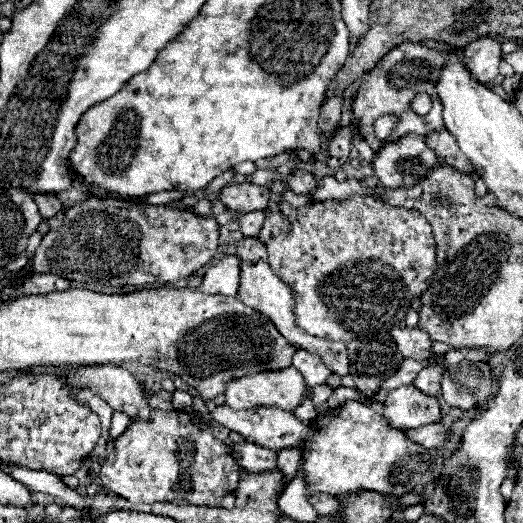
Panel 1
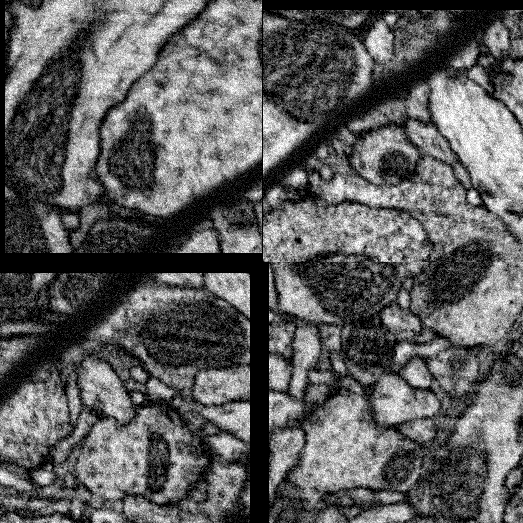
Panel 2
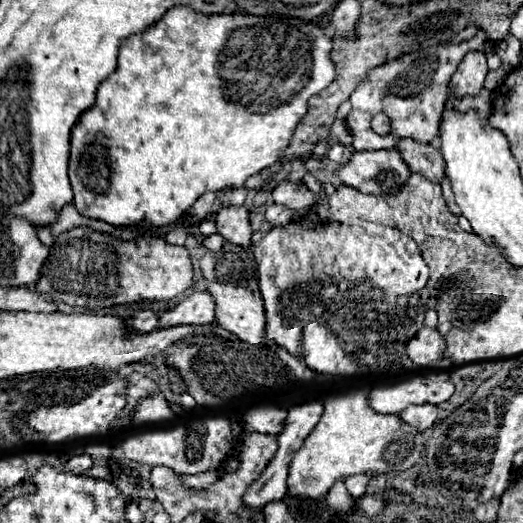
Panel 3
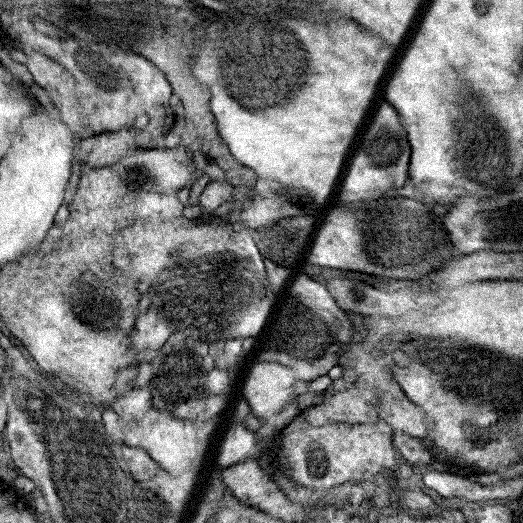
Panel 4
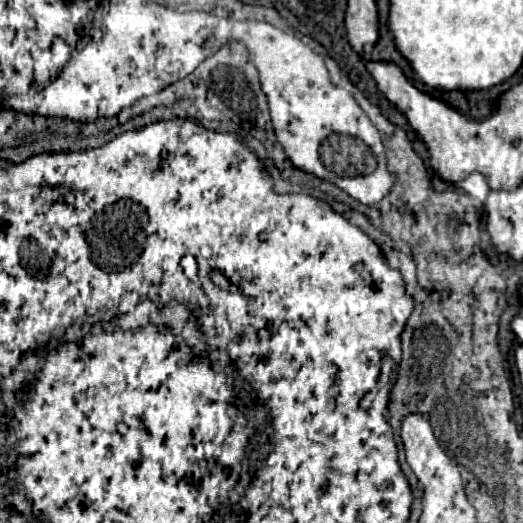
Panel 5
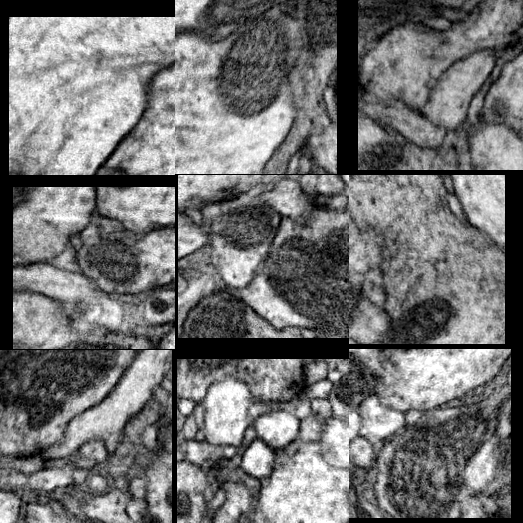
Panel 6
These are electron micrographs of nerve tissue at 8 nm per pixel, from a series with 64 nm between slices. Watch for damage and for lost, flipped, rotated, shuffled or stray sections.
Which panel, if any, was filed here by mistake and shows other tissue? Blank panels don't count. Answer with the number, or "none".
5

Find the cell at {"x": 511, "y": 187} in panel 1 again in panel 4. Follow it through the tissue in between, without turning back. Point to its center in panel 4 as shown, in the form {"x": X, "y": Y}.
{"x": 3, "y": 226}

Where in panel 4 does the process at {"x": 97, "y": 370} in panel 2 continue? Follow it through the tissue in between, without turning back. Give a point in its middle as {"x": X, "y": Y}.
{"x": 359, "y": 406}

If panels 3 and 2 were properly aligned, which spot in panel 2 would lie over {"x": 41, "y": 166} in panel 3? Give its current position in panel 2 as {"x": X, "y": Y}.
{"x": 72, "y": 162}

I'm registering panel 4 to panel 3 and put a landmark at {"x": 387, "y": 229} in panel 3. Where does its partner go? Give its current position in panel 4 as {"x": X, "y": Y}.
{"x": 138, "y": 223}

